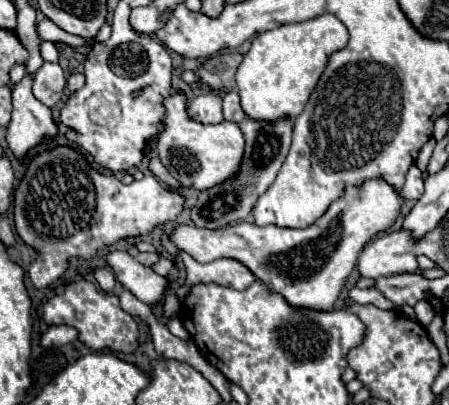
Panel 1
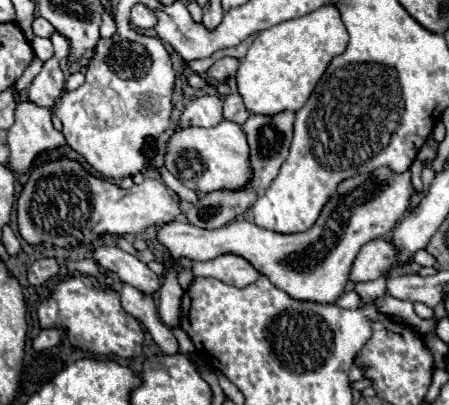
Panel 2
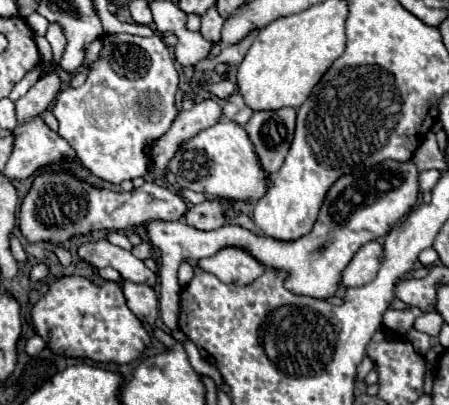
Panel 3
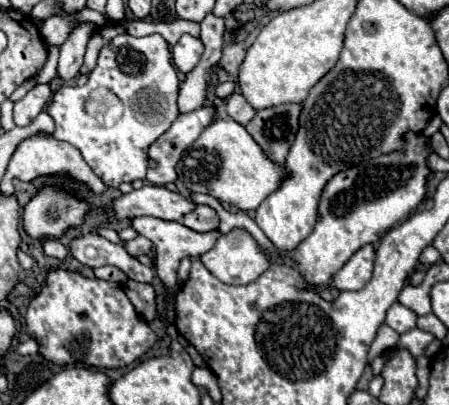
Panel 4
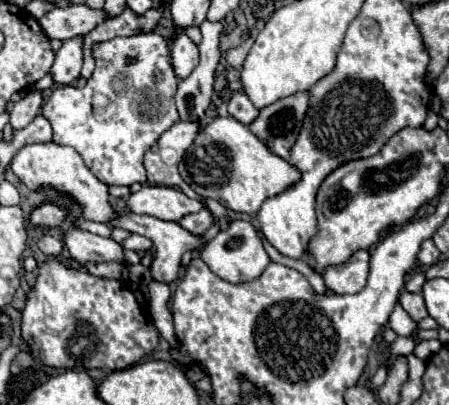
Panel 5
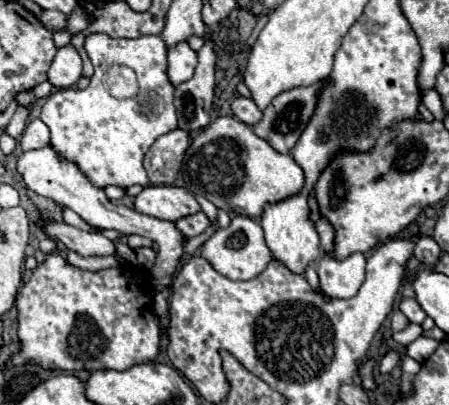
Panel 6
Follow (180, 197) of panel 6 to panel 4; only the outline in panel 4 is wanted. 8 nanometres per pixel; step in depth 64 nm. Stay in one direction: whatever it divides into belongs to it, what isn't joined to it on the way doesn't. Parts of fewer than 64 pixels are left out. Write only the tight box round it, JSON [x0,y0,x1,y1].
[114,184,196,222]

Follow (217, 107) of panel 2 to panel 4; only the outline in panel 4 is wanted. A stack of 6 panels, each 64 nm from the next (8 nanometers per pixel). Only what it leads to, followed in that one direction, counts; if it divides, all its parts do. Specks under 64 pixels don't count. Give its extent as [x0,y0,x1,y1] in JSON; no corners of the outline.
[148,108,214,186]

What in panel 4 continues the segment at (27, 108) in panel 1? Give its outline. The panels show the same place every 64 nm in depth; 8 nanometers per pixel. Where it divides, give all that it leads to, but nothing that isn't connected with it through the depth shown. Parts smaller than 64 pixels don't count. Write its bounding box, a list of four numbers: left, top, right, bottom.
[6,134,106,196]

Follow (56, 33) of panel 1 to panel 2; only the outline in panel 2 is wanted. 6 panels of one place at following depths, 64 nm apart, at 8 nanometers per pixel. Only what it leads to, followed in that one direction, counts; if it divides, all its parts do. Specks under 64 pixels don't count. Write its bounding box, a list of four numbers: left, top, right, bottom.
[32,16,54,38]

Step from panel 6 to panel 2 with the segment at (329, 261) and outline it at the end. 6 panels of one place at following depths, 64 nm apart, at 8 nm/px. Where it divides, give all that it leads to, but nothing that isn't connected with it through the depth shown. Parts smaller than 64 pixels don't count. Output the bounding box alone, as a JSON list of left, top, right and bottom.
[350,240,396,282]

